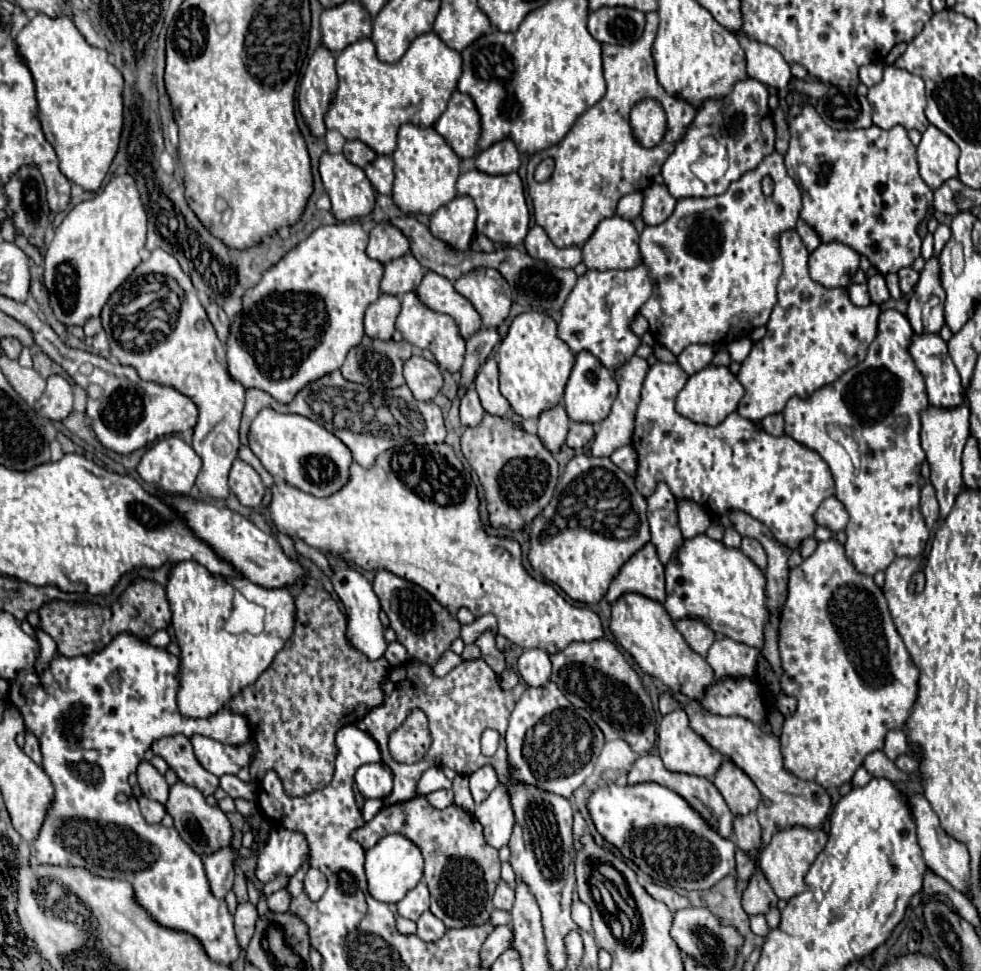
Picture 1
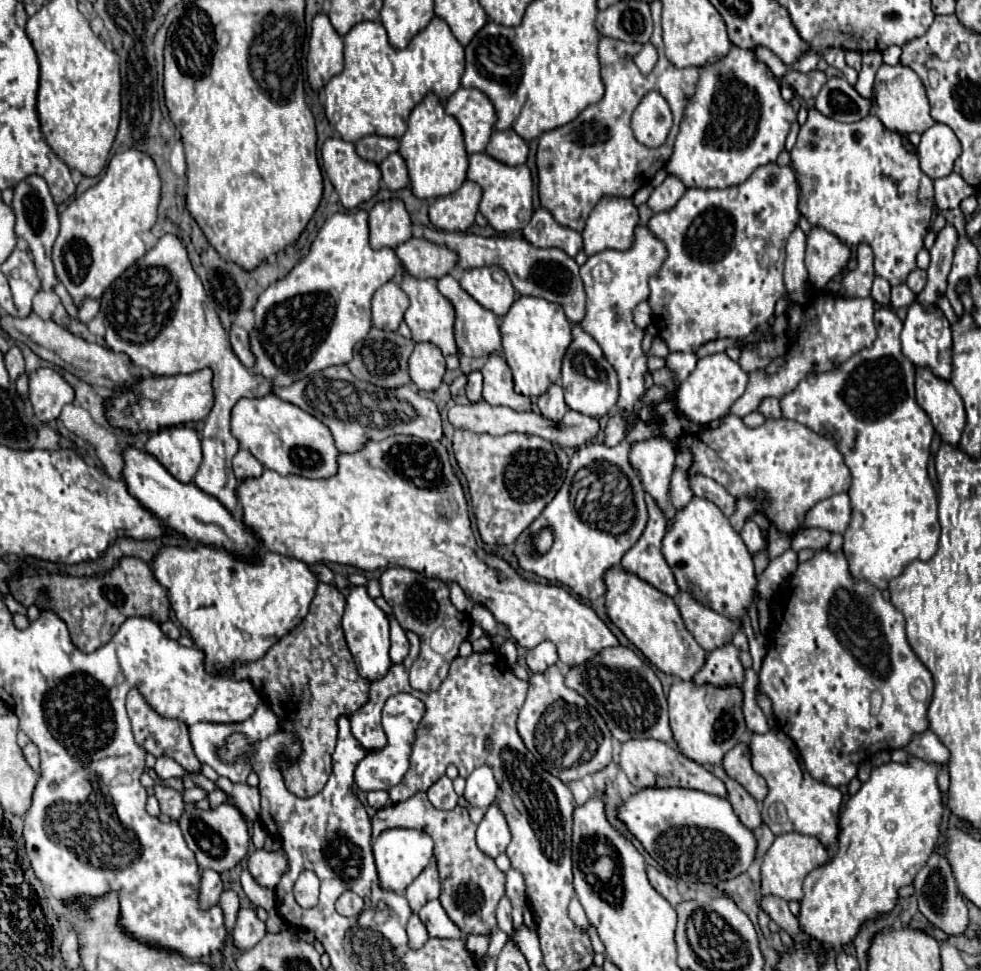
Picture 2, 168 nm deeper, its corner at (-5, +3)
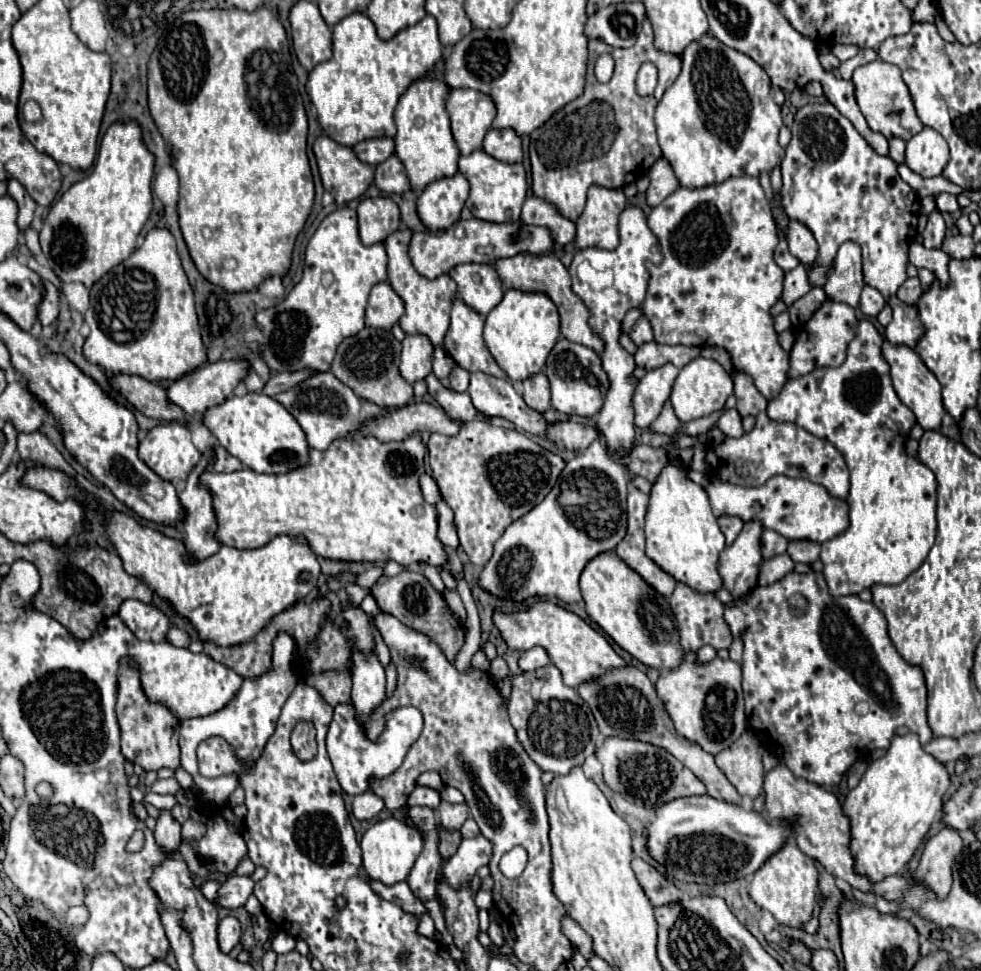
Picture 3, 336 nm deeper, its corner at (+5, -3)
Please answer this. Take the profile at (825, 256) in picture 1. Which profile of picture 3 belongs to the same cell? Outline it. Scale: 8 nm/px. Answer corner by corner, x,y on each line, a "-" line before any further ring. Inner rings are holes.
789,221
787,223
787,243
789,251
805,265
809,267
817,257
817,241
813,233
801,223
801,221

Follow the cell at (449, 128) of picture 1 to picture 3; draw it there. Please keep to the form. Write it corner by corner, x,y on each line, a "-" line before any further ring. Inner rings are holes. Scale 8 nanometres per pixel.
453,89
447,97
447,113
461,155
481,149
483,137
495,119
493,99
473,89

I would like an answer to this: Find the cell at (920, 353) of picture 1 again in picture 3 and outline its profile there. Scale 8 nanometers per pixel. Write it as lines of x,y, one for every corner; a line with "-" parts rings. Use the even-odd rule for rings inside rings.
891,295
887,303
893,309
893,321
885,329
885,337
893,345
915,347
915,343
923,335
923,327
919,323
917,309
913,305
905,305
901,301
895,301
895,295

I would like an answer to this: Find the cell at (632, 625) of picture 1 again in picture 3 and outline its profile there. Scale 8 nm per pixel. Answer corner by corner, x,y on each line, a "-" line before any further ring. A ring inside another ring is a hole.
615,551
595,555
579,579
587,615
627,653
659,671
675,669
683,659
675,615
667,599
633,571

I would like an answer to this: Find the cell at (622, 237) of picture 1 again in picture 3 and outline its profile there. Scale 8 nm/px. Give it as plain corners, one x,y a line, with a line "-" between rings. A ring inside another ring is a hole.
591,185
587,193
585,211
577,219
575,245
579,249
587,247
615,249
619,245
617,221
625,205
627,197
623,195
623,189

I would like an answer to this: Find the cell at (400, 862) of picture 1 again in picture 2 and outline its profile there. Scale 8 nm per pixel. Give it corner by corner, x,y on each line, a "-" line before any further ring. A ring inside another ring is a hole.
387,829
373,841
373,855
379,873
379,885
385,891
395,891
399,895
419,877
419,873
433,859
433,841
427,833
415,829

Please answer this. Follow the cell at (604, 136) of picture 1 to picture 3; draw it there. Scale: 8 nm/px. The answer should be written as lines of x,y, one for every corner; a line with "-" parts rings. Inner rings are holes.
647,19
637,43
629,49
615,49
597,39
589,41
589,65
583,95
561,107
547,123
531,133
529,153
533,193
541,199
551,201
565,217
575,221
585,207
585,195
591,185
619,189
627,183
637,181
637,177
649,171
647,175
651,183
647,189
647,203
651,207
657,207
663,199
667,199
679,187
679,181
669,161
661,157
653,113
657,103
661,101
661,95
667,87
673,85
679,71
681,59
677,55
655,49
653,27
-
603,53
609,53
615,61
615,71
609,83
599,83
593,73
595,61
-
645,61
655,63
655,67
659,69
659,83
651,97
641,97
635,91
635,77

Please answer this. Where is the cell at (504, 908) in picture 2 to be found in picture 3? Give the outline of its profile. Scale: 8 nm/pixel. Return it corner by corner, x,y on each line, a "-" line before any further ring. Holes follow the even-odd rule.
491,915
491,925
489,925
489,931
487,931
487,933
489,933
493,945
501,947
501,945
505,943
505,937
503,937
503,933
501,933
501,927
495,923
495,915

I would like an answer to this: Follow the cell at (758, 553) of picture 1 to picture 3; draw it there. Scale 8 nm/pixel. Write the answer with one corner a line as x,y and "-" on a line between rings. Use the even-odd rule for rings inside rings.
721,515
717,519
717,523
719,523
719,527
721,527
721,531
723,531
723,535
725,535
725,539
727,539
729,545
735,541
735,537
739,535
739,531
743,529
743,521
737,519
737,517
731,517
731,515

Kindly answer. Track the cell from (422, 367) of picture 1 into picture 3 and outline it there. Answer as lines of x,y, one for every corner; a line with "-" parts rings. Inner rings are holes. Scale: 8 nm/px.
405,335
405,339
401,343
403,343
401,365
399,365
401,375
409,383
425,379
431,373
431,365
433,365
433,345
431,345
429,337

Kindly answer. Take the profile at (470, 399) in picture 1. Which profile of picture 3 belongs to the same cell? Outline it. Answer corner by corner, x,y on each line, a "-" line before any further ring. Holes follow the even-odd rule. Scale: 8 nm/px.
455,365
455,367
451,369
451,373
449,373
449,387
451,387
453,391
457,391
457,393
467,391
467,387
469,387
469,373
467,373
463,367

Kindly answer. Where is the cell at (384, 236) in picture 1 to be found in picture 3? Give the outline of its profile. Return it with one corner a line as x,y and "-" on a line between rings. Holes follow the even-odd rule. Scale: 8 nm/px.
367,197
357,207
359,235
363,245
385,241
389,233
399,229
399,207
391,197

